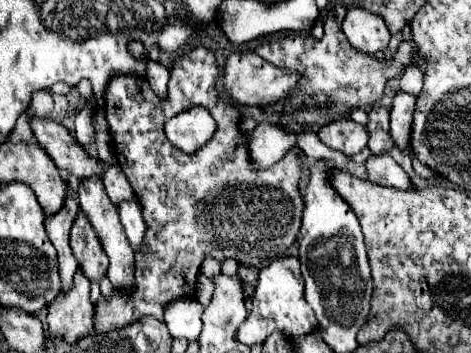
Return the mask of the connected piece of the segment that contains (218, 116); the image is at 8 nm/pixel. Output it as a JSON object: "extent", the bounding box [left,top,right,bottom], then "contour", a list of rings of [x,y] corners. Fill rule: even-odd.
{"extent":[95,46,303,332],"contour":[[[203,46],[191,50],[189,54],[175,60],[169,80],[169,98],[159,100],[145,80],[135,76],[117,76],[107,86],[107,104],[105,114],[109,122],[109,134],[113,138],[115,158],[121,164],[123,172],[127,174],[137,200],[143,206],[143,218],[147,222],[147,246],[137,256],[135,266],[135,280],[137,290],[133,294],[113,292],[111,300],[101,298],[95,308],[95,330],[109,332],[111,328],[123,328],[123,324],[131,324],[143,316],[155,316],[163,320],[163,310],[169,300],[179,296],[193,296],[195,292],[195,276],[203,262],[205,254],[211,254],[217,260],[235,258],[245,266],[259,266],[269,258],[283,256],[285,250],[297,240],[297,232],[301,228],[301,214],[303,214],[303,200],[299,196],[299,158],[295,152],[289,152],[277,164],[267,170],[253,170],[249,164],[247,154],[247,138],[237,130],[241,116],[237,108],[227,106],[215,92],[217,80],[217,62],[213,52],[205,50]],[[191,106],[203,106],[211,112],[217,122],[217,134],[203,146],[199,152],[187,156],[173,148],[173,144],[165,138],[163,124]]]}

